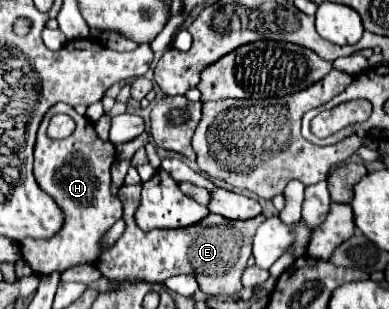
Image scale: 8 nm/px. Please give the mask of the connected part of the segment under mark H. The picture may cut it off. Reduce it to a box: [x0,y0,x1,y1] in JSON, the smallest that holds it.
[20,104,122,276]

